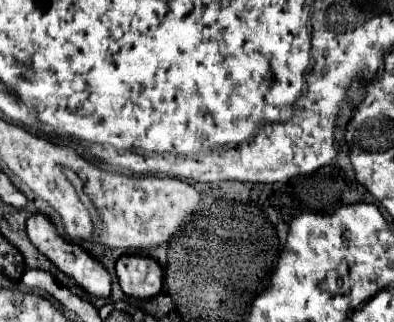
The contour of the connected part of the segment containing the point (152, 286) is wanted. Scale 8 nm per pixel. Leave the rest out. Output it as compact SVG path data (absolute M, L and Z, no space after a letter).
M123 255L117 261L117 279L127 297L151 299L159 295L163 285L163 271L155 259L139 255Z

